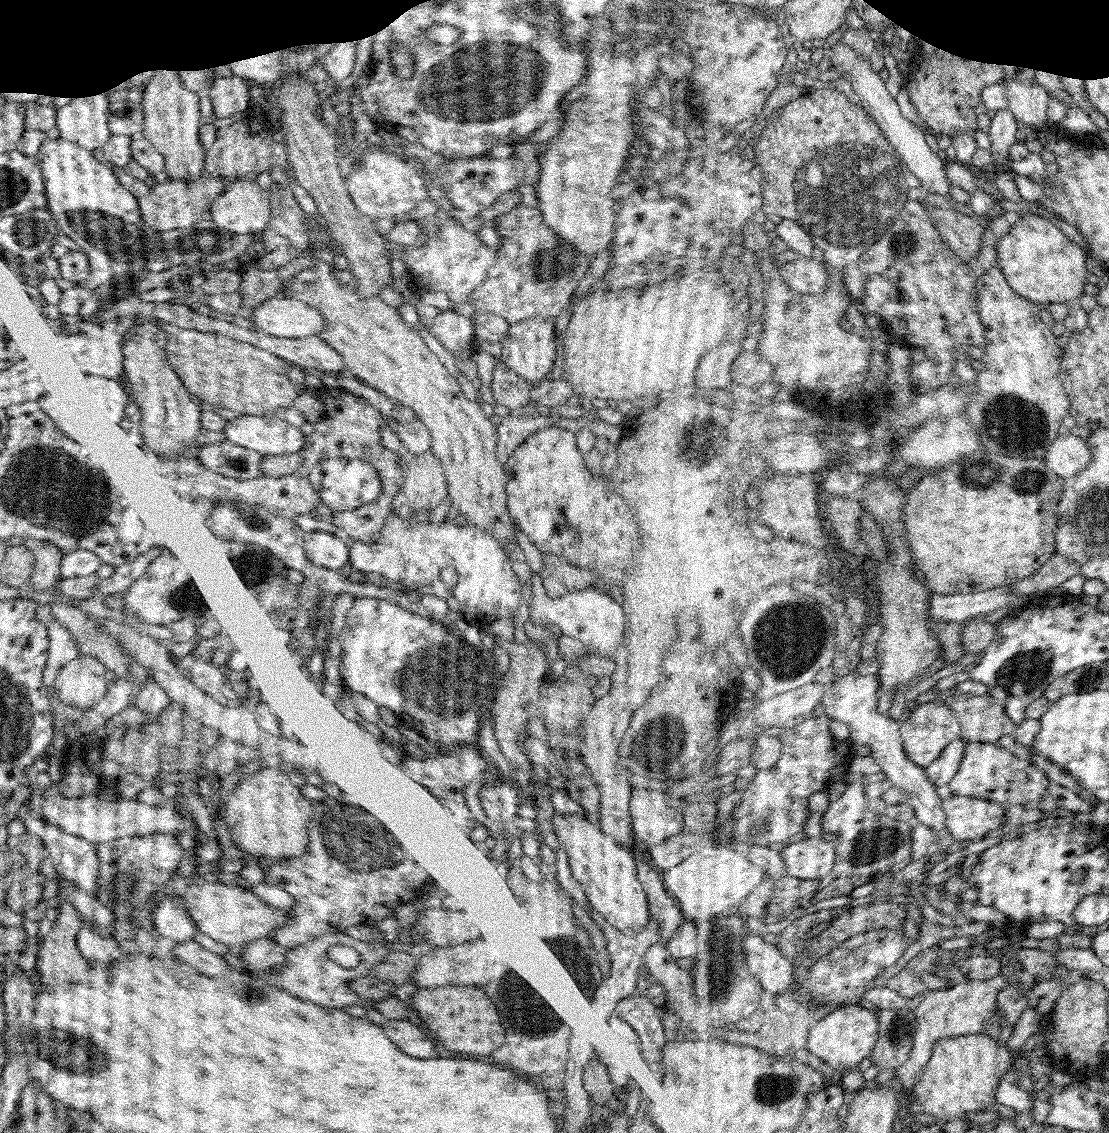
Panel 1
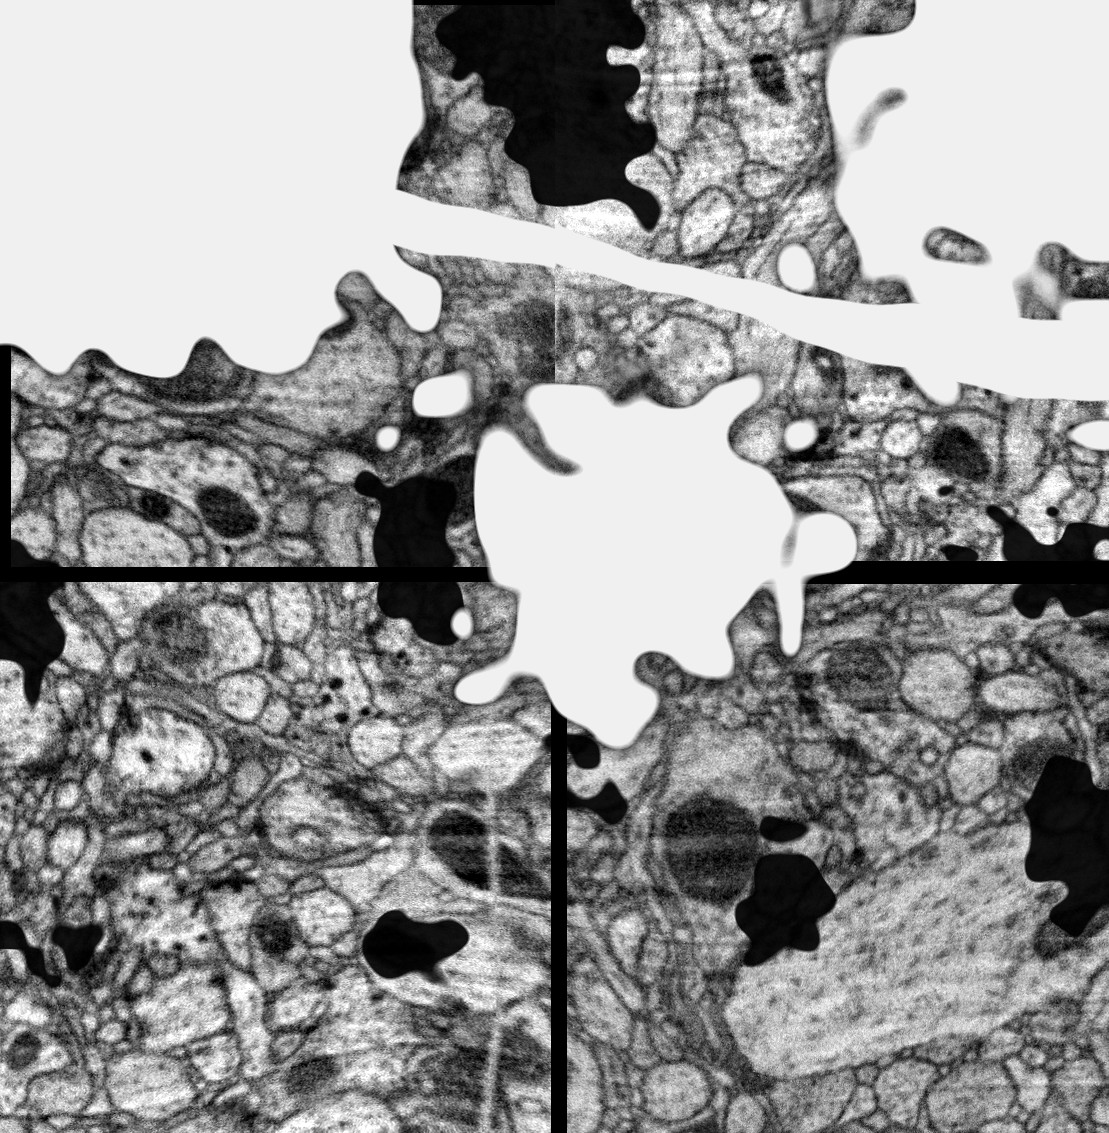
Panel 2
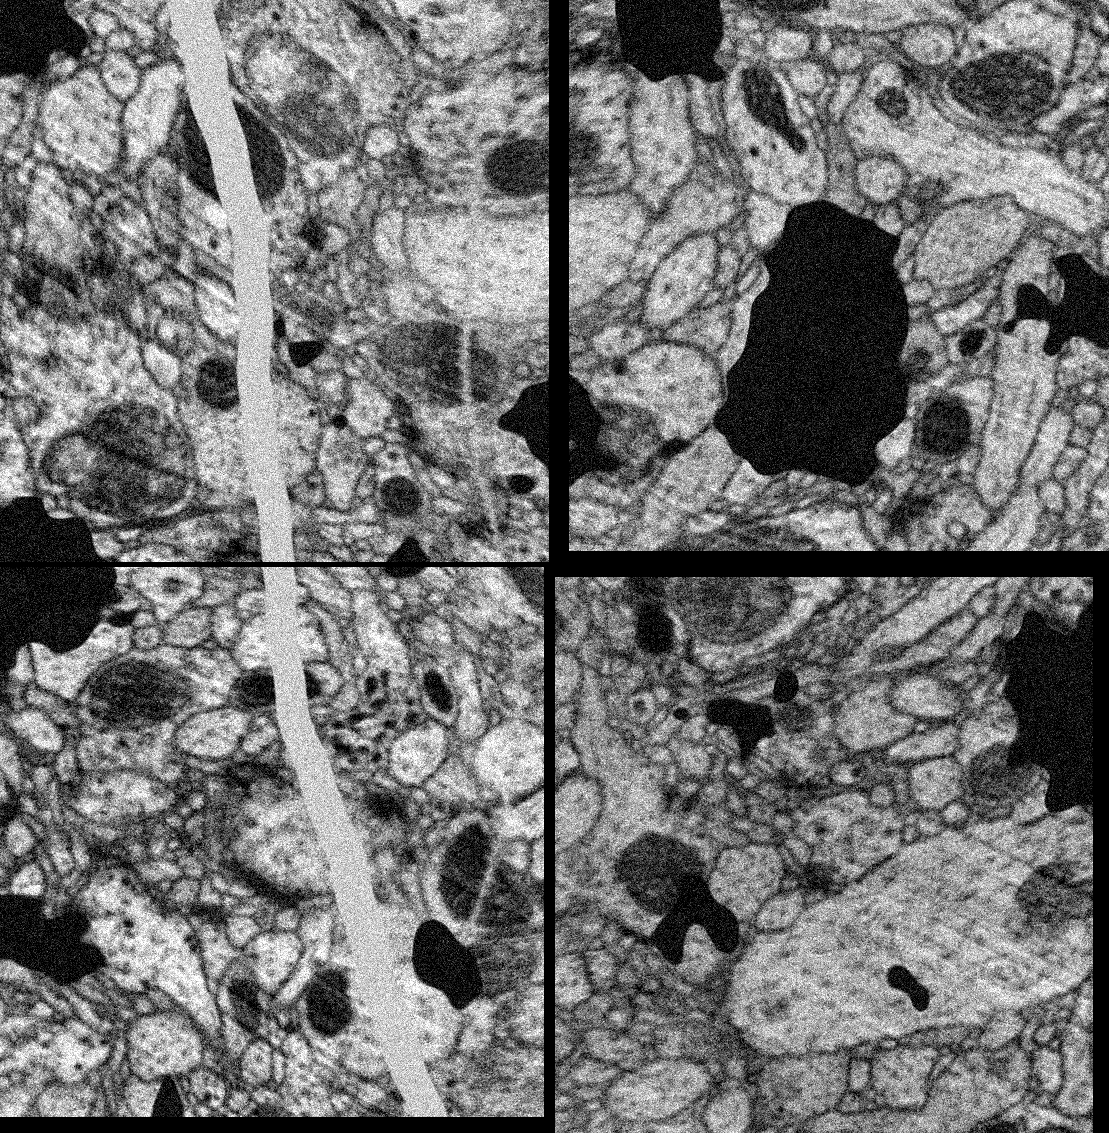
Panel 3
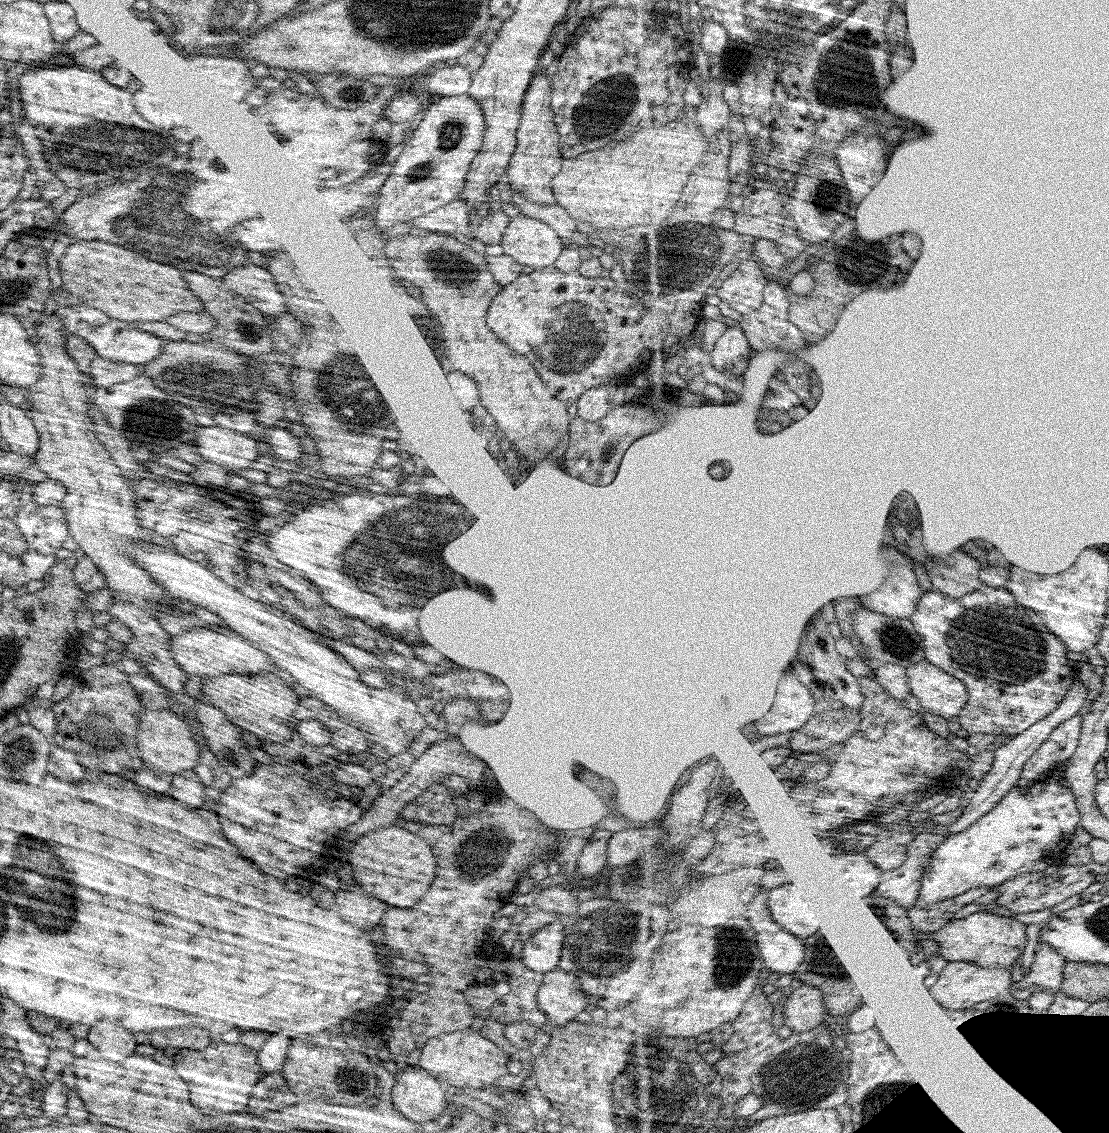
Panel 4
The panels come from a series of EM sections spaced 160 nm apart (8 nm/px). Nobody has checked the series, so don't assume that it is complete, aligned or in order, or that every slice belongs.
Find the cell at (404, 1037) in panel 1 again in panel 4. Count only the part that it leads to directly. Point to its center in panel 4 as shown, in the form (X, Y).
(361, 911)

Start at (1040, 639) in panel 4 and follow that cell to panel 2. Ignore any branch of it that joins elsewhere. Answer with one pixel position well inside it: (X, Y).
(195, 645)

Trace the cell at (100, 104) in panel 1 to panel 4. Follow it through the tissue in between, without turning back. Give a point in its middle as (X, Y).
(16, 32)

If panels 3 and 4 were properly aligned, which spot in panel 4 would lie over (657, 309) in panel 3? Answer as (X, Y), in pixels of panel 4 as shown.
(543, 247)

